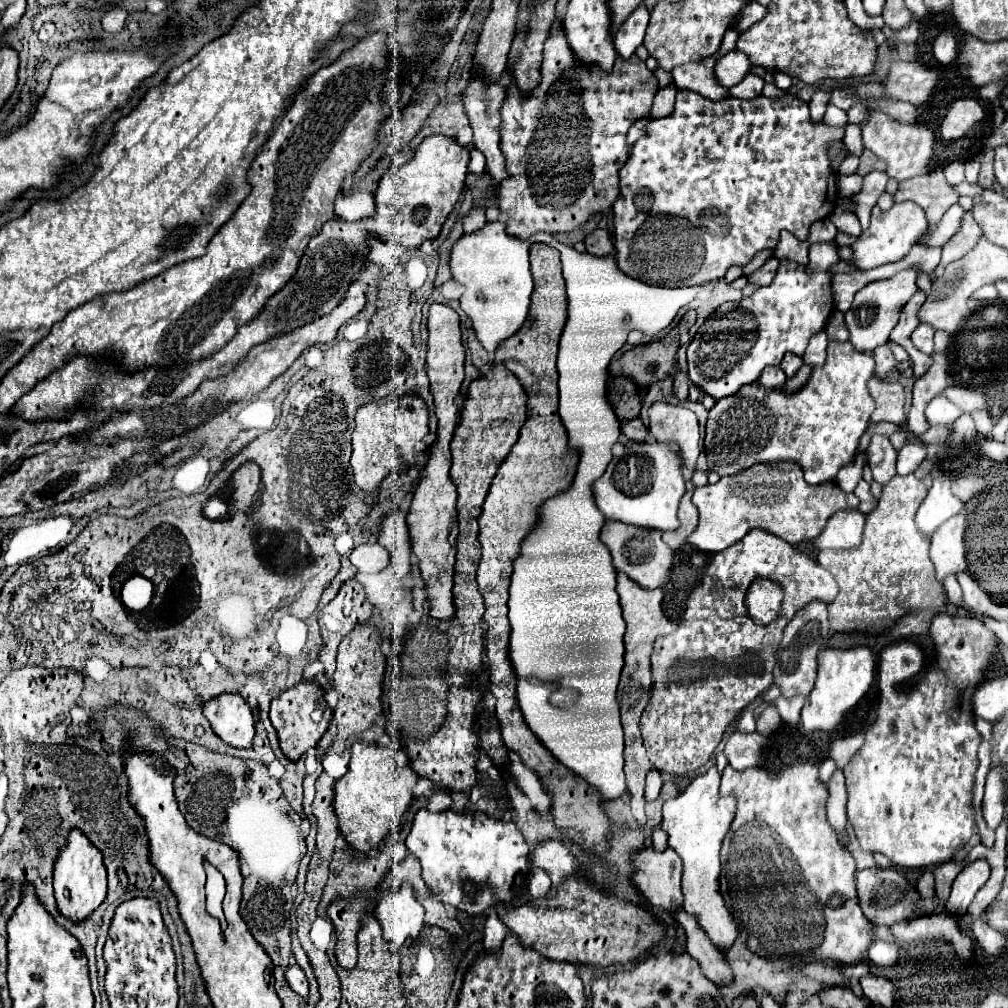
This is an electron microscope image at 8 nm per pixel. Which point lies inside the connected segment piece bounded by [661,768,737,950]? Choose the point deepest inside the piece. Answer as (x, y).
(696, 821)

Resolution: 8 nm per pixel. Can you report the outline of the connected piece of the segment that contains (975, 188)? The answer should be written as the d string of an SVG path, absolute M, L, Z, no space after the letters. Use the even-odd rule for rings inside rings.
M962 182L961 184L957 185L957 193L961 196L979 196L985 190L979 184L969 184L968 182Z

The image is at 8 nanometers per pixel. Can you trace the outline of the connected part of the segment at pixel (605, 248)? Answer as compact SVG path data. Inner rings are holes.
M593 230L587 238L585 238L585 246L587 246L587 252L593 254L593 256L609 256L613 254L613 242L611 242L611 236L607 230Z

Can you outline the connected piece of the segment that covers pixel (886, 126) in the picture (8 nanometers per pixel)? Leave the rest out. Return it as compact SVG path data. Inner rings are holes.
M869 110L869 112L871 112L871 120L861 126L863 128L863 144L875 156L879 156L887 162L887 176L903 182L911 176L921 176L921 174L931 172L931 162L935 156L935 150L933 150L935 136L929 128L895 122L877 110Z

